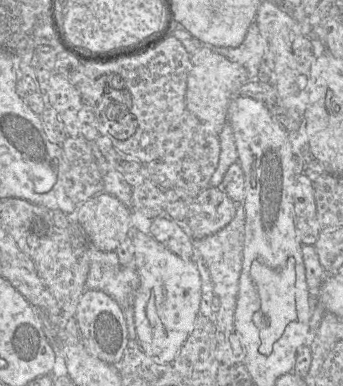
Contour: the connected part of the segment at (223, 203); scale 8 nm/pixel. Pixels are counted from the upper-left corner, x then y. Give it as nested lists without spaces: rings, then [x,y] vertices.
[[[208,187],[194,197],[187,214],[189,235],[198,240],[225,228],[234,218],[237,204],[221,188]]]

